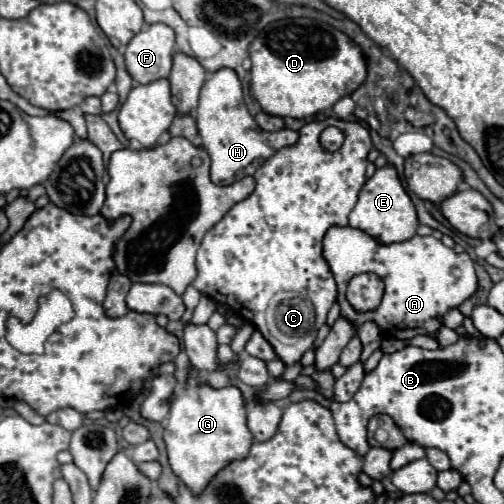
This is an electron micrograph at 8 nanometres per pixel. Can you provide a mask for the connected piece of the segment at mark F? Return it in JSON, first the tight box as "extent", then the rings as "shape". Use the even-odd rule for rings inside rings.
{"extent":[126,22,174,84],"shape":[[[162,22],[146,24],[126,44],[126,70],[140,84],[166,78],[172,68],[172,52],[174,30]]]}

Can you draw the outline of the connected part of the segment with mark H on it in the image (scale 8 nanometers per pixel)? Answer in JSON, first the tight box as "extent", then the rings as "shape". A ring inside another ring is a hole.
{"extent":[194,68,298,184],"shape":[[[220,68],[214,74],[210,74],[210,78],[204,82],[202,90],[200,90],[200,98],[198,98],[198,106],[194,110],[194,118],[198,124],[198,132],[204,140],[204,148],[208,152],[208,156],[212,156],[212,182],[214,184],[232,184],[236,180],[240,180],[240,176],[250,176],[256,172],[256,168],[268,160],[278,148],[284,146],[292,146],[298,140],[298,134],[294,130],[278,130],[278,132],[266,132],[262,130],[256,120],[250,116],[246,104],[244,104],[244,94],[242,94],[242,84],[238,80],[238,74],[232,68]]]}

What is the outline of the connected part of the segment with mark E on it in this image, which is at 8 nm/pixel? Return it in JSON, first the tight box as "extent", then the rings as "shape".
{"extent":[350,164,418,244],"shape":[[[386,164],[378,168],[372,178],[366,180],[366,184],[358,194],[358,202],[350,212],[350,226],[364,230],[370,236],[376,236],[376,240],[384,240],[384,244],[410,240],[416,234],[416,228],[418,228],[416,210],[398,178],[396,166]]]}

